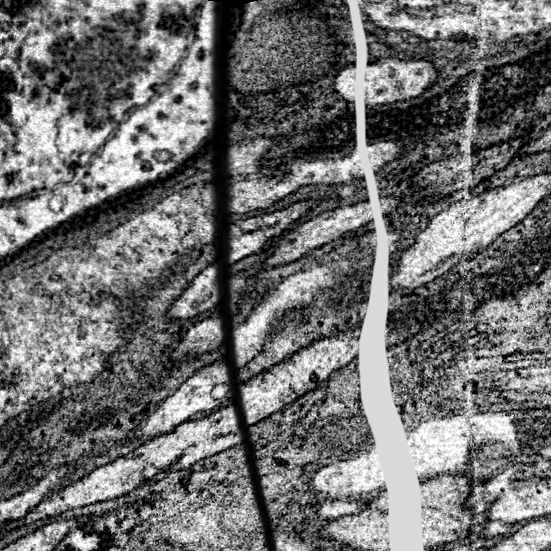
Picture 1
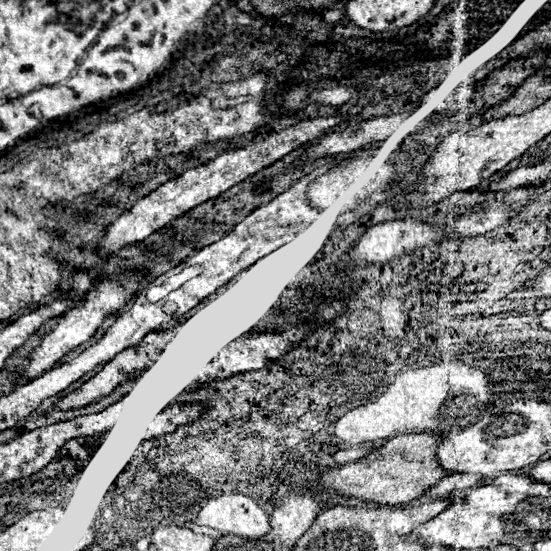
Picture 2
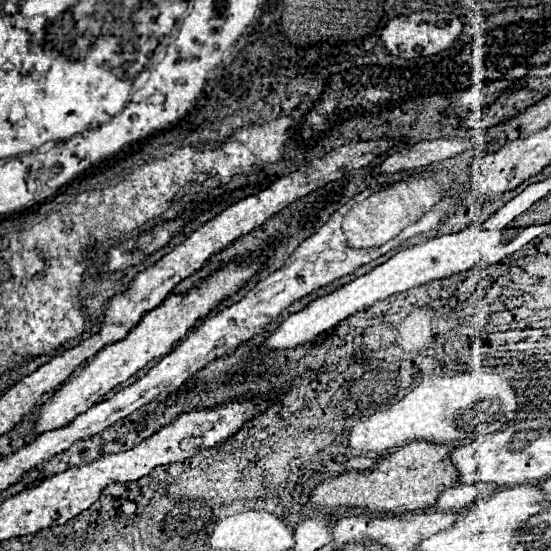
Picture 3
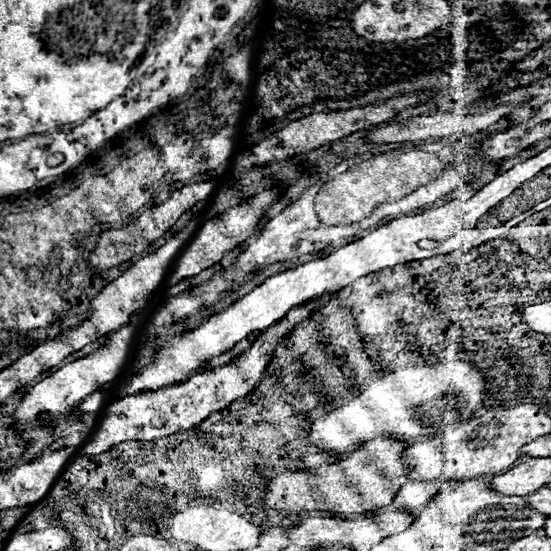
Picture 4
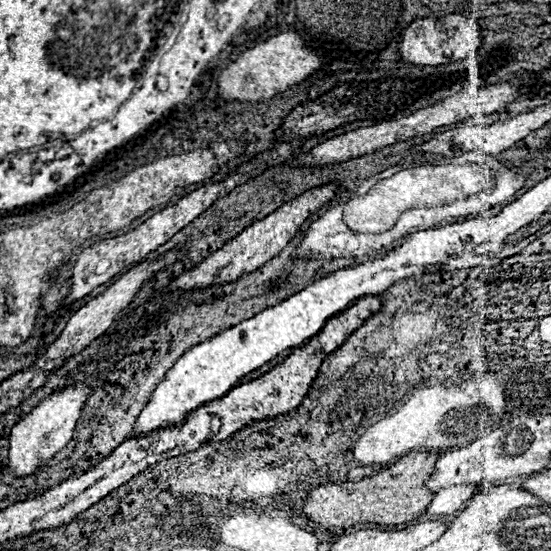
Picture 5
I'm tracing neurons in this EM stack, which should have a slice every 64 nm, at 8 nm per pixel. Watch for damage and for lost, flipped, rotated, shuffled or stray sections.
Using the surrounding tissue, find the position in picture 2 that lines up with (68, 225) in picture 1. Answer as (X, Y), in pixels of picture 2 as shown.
(45, 134)

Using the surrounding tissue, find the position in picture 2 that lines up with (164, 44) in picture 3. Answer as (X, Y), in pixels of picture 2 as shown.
(129, 2)

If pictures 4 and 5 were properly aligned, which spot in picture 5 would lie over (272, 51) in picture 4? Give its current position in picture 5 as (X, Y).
(319, 85)

